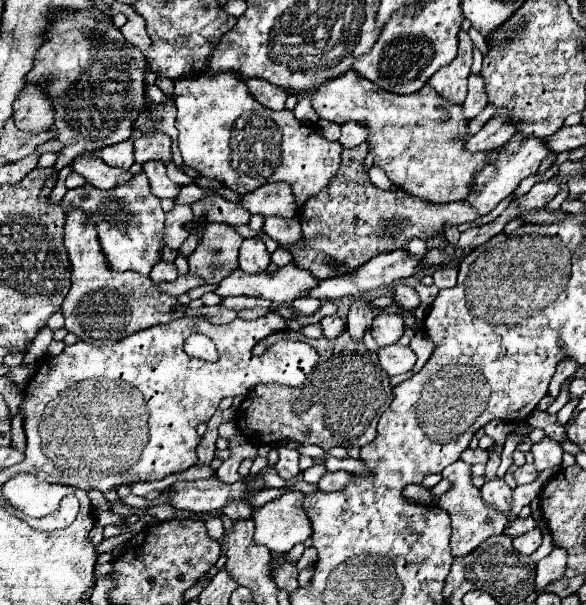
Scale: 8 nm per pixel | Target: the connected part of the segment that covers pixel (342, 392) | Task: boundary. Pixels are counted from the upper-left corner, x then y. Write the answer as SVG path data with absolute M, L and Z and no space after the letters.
M293 330L277 332L258 342L253 354L261 356L269 346L287 338L315 344L319 362L303 386L257 384L237 410L237 426L241 434L255 446L259 446L259 442L279 444L283 440L293 440L299 444L317 444L323 450L329 450L333 446L351 448L373 442L377 436L377 422L389 408L393 396L389 376L379 366L377 354L367 350L363 342L351 340L347 330L333 340L311 340Z

